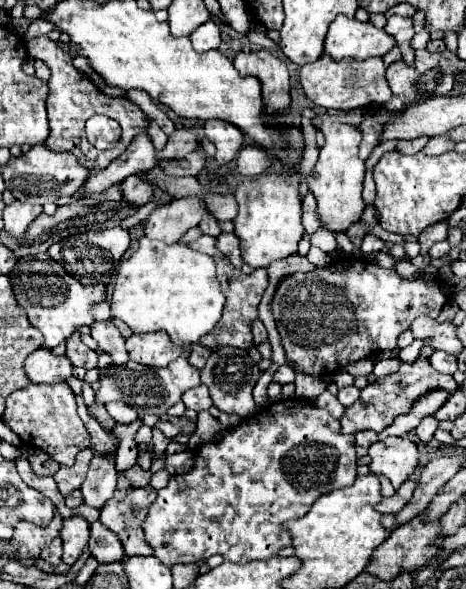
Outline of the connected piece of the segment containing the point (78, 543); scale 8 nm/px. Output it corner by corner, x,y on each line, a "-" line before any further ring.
69,517
63,519
63,529
61,529
61,539
63,539
63,563
73,565
77,557
83,553
89,541
89,525
83,517

